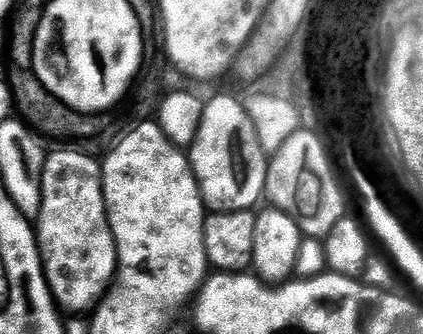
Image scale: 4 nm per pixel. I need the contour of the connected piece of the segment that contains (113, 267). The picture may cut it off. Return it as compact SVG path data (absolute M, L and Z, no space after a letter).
M57 150L48 155L45 160L45 167L41 170L41 207L35 219L35 233L37 235L37 248L41 251L41 267L45 269L45 279L49 290L53 293L53 301L57 303L62 311L70 310L73 316L81 316L81 313L92 311L97 303L109 292L113 285L113 279L117 273L117 245L115 236L109 227L109 218L105 215L105 193L103 192L103 180L101 179L102 163L97 162L89 154L81 150Z

